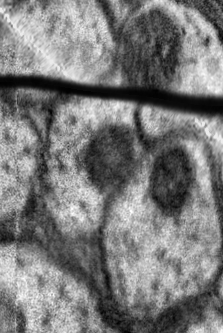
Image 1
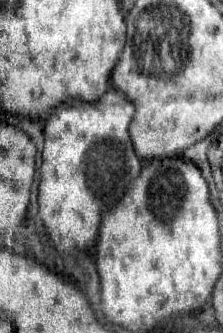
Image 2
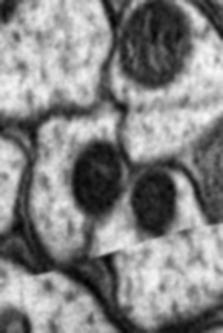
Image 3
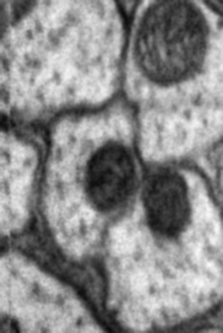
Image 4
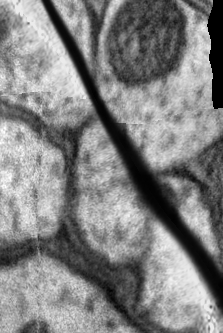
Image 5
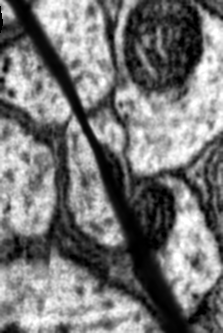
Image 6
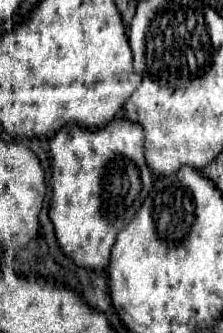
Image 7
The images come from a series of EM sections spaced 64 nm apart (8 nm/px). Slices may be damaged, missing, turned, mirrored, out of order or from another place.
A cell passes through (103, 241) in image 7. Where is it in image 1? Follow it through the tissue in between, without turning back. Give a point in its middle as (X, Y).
(92, 149)

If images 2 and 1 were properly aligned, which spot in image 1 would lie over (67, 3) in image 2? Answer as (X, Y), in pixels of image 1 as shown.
(59, 21)

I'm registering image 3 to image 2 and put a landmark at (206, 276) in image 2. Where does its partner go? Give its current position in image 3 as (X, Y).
(218, 273)

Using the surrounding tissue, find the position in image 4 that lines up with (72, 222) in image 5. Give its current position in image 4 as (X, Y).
(44, 219)

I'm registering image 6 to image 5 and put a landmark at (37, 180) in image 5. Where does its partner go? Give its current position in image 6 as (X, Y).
(28, 175)

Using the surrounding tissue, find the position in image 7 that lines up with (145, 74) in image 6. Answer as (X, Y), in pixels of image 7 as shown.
(161, 73)

